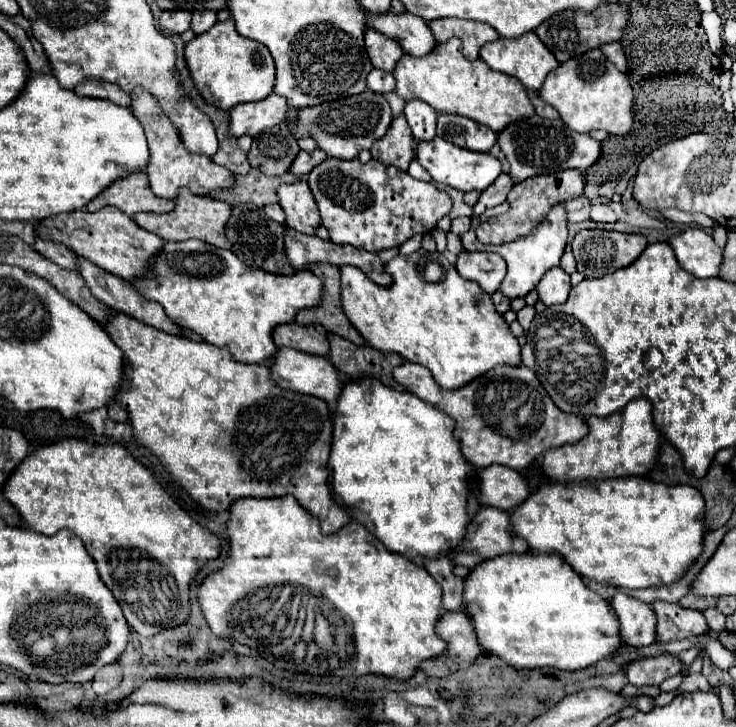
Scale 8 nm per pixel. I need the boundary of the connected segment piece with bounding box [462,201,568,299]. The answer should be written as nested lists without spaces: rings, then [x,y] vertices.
[[[500,203],[492,209],[488,209],[486,213],[482,215],[472,215],[472,227],[470,231],[466,231],[462,235],[462,245],[466,251],[494,251],[498,255],[502,255],[508,263],[508,273],[500,285],[500,291],[508,297],[508,299],[514,299],[514,297],[524,297],[528,291],[532,291],[538,281],[542,279],[542,275],[552,269],[552,267],[558,267],[560,263],[560,257],[564,253],[564,247],[566,247],[566,235],[568,235],[568,229],[566,229],[566,211],[560,207],[560,205],[554,205],[546,217],[542,219],[542,223],[538,225],[538,229],[534,229],[534,233],[528,233],[526,237],[520,237],[518,241],[510,241],[506,245],[484,245],[476,239],[476,227],[480,225],[480,221],[486,221],[488,217],[492,215],[498,215],[498,213],[504,213],[508,209],[508,203]]]

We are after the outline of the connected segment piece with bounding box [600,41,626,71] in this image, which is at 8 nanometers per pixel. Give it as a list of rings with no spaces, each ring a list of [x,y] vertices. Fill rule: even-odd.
[[[614,41],[614,43],[606,43],[600,47],[602,53],[618,67],[618,71],[626,71],[626,55],[622,51],[622,45],[620,41]]]

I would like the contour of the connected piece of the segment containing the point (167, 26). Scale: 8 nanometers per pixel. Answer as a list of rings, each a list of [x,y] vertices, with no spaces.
[[[162,11],[160,15],[160,27],[164,31],[172,31],[172,33],[184,33],[190,27],[190,19],[192,13],[190,11]]]

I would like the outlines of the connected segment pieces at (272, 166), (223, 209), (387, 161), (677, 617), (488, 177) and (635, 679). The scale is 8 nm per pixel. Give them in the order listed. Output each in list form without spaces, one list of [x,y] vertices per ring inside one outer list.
[[[282,123],[254,137],[252,149],[248,151],[248,161],[266,175],[284,175],[288,173],[298,151],[300,147],[294,135],[290,135],[288,127]]]
[[[180,189],[176,201],[176,209],[172,213],[164,213],[164,215],[154,215],[154,213],[138,213],[134,215],[136,223],[140,227],[144,227],[146,231],[156,233],[158,237],[166,239],[166,241],[184,241],[184,239],[200,239],[206,241],[210,245],[216,247],[228,247],[230,249],[230,241],[226,241],[224,235],[224,227],[226,221],[230,219],[230,205],[216,201],[212,197],[200,197],[190,193],[190,189]]]
[[[404,115],[394,117],[388,133],[372,145],[370,153],[384,165],[392,165],[402,171],[408,169],[410,159],[414,157],[414,139]]]
[[[656,601],[654,605],[658,617],[658,641],[674,641],[688,639],[692,635],[708,633],[710,627],[700,611],[680,607],[678,603]]]
[[[436,137],[430,143],[420,143],[416,149],[416,155],[418,155],[418,161],[426,167],[426,171],[432,175],[436,183],[444,183],[460,191],[474,191],[474,189],[484,191],[502,173],[500,161],[492,157],[490,153],[474,153],[470,149],[462,149],[454,143],[448,143],[440,137]]]
[[[674,655],[646,657],[630,663],[626,667],[628,681],[634,685],[660,685],[664,679],[674,677],[682,671],[682,663]]]

